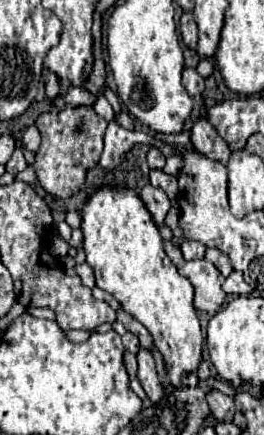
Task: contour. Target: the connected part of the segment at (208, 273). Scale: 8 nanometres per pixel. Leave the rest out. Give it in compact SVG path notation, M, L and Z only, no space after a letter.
M206 259L198 261L186 261L184 267L178 269L182 277L186 277L192 287L194 287L194 307L204 313L216 313L224 299L226 293L222 291L224 275Z

